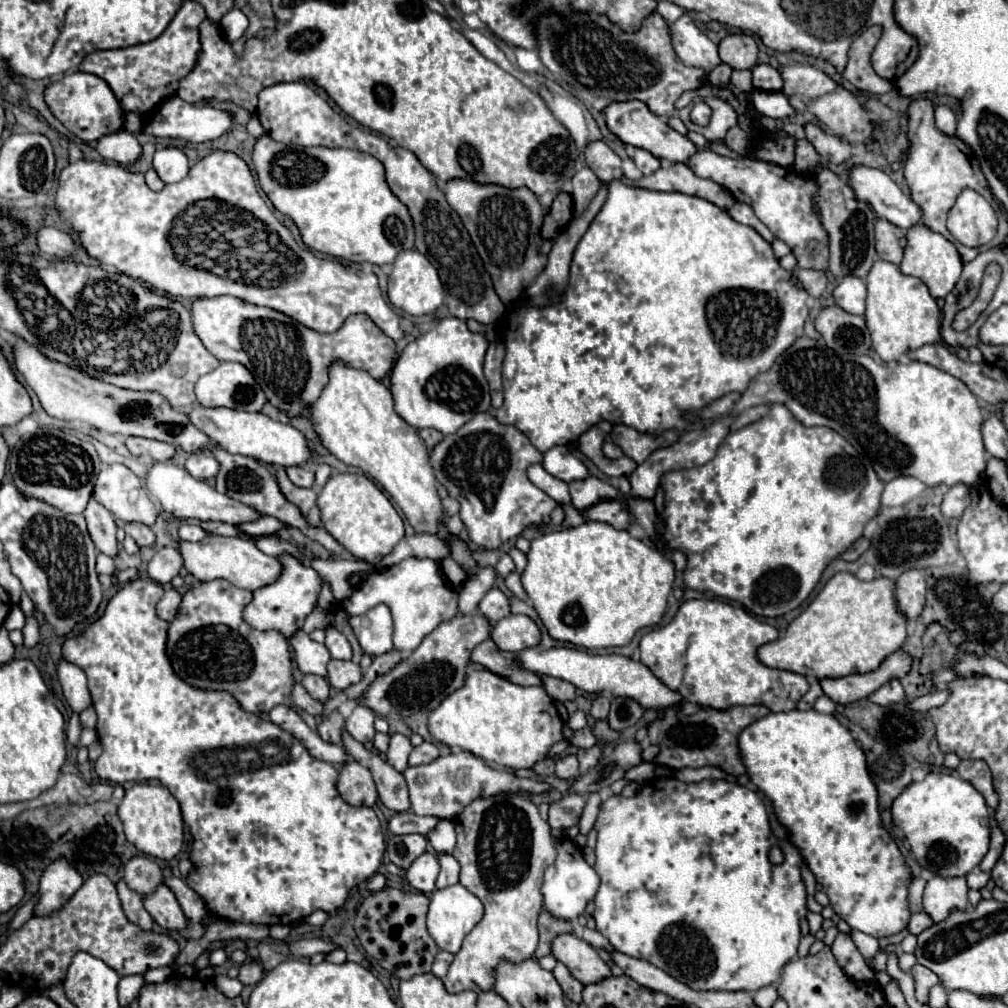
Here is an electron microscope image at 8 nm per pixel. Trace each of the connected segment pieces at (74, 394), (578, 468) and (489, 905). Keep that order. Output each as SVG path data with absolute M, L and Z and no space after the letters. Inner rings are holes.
M17 339L17 343L13 345L13 359L15 359L15 369L23 375L27 385L35 391L41 407L51 417L65 419L65 421L83 421L99 431L117 433L123 437L147 437L147 439L165 441L189 453L207 449L211 443L209 437L189 421L187 413L175 411L161 393L131 391L99 381L87 375L85 371L79 371L75 367L45 357L37 347L29 345L23 339Z
M553 447L553 449L545 451L543 467L551 475L555 475L567 483L571 483L575 479L585 479L589 475L587 467L567 447Z
M497 793L491 797L479 797L469 803L455 819L457 845L455 859L461 863L461 885L467 887L485 907L483 919L473 927L473 931L465 937L461 951L455 955L449 973L445 977L445 989L451 993L461 993L471 989L475 993L491 989L491 967L499 963L499 959L529 959L537 949L537 917L543 907L543 873L549 867L549 861L555 859L555 845L551 837L551 827L541 819L539 809L521 793Z

